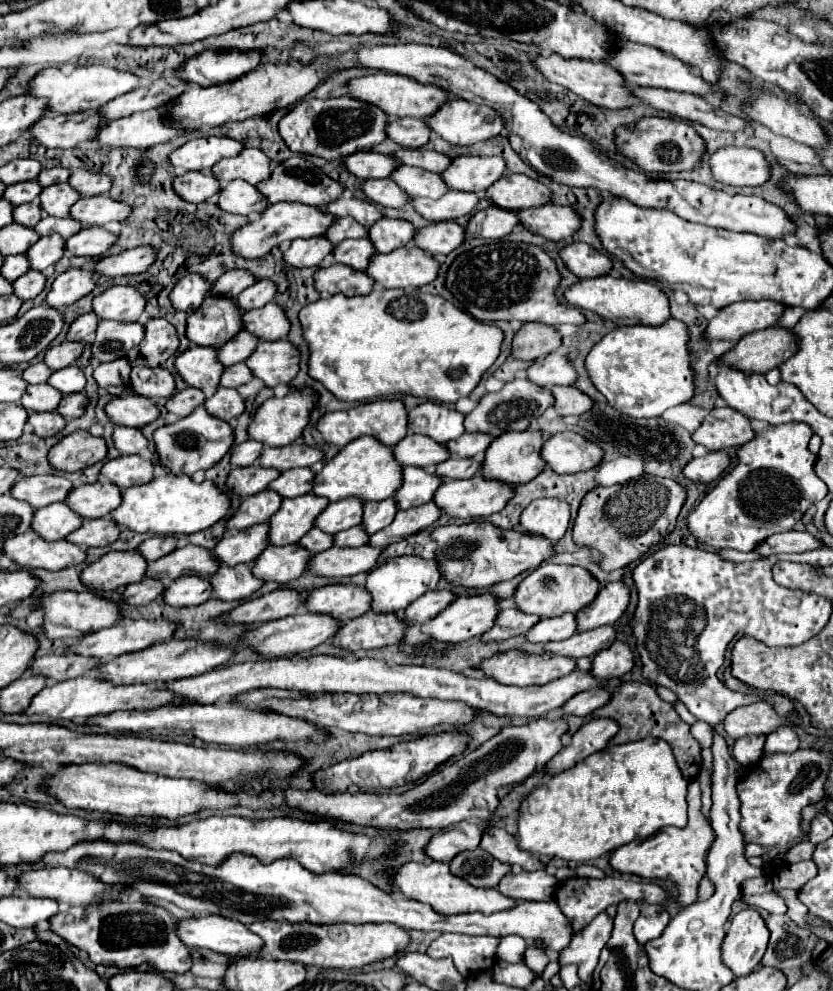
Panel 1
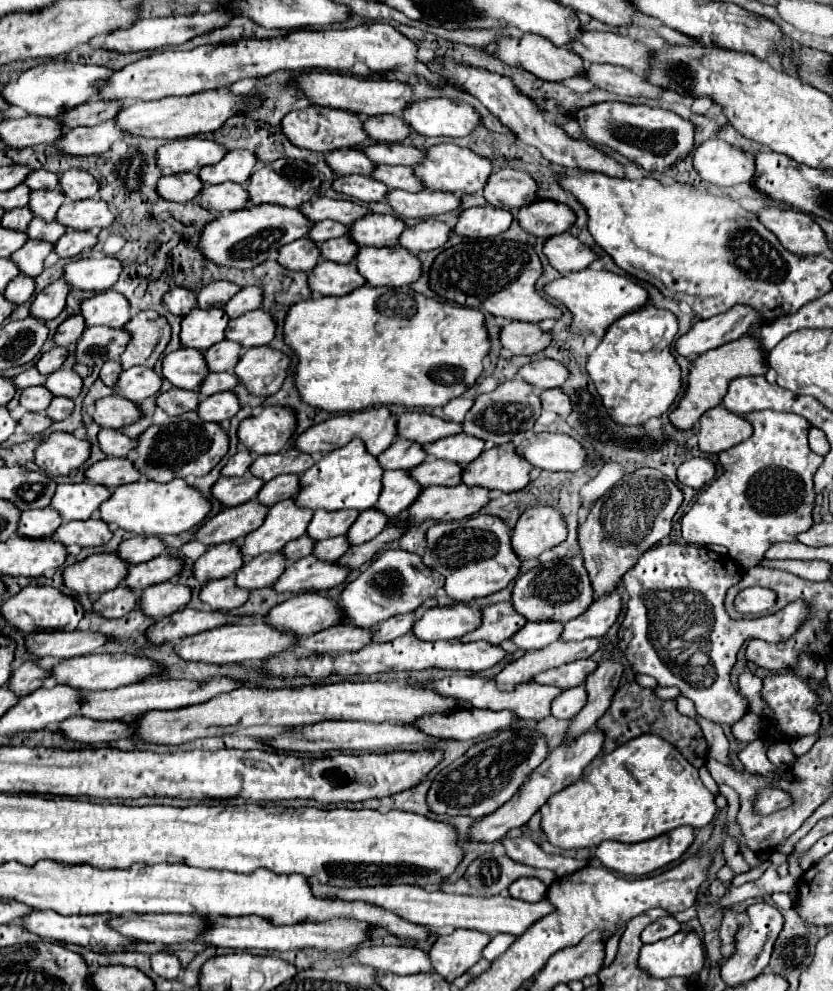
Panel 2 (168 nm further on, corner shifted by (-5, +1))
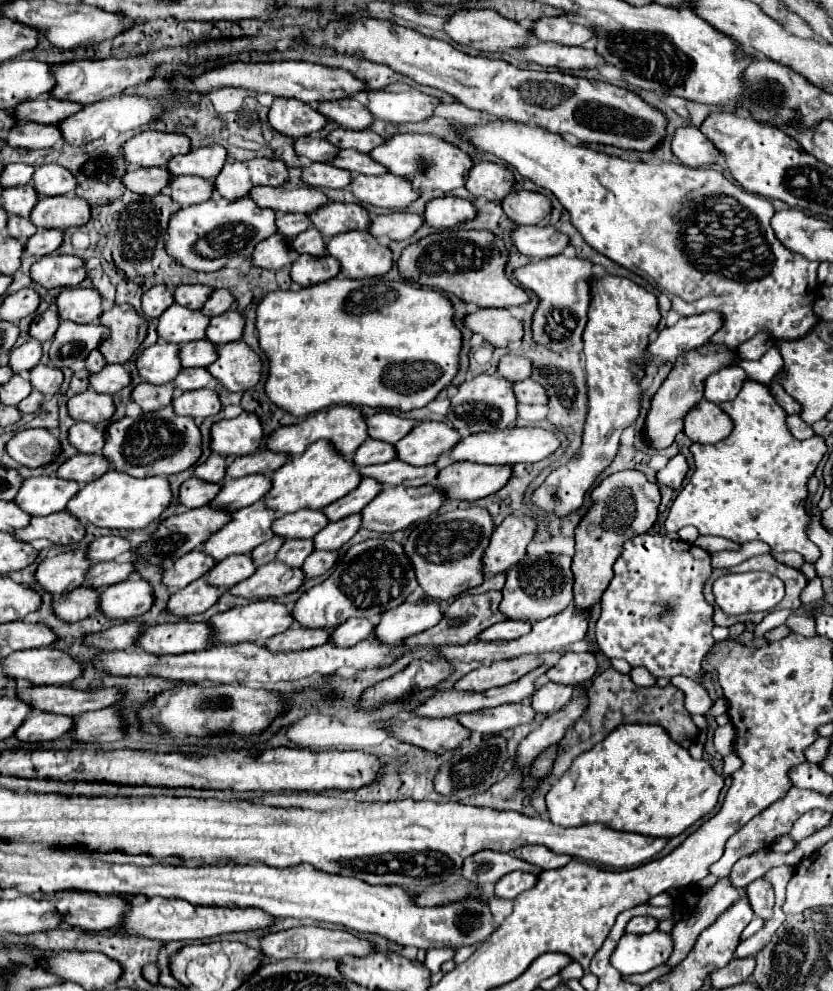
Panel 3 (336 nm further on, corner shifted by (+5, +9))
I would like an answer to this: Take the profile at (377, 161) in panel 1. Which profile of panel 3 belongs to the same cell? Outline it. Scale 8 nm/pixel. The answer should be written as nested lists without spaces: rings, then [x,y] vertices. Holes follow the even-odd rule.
[[[312,135],[294,139],[294,151],[300,157],[308,157],[310,161],[322,161],[322,163],[332,161],[334,155],[338,153],[338,149],[332,143],[328,143],[326,139],[320,139],[320,137],[312,137]]]

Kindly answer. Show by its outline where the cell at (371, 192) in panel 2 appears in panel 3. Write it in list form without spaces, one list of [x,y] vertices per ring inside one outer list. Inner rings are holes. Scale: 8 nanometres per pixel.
[[[308,163],[302,169],[300,179],[318,189],[344,189],[350,183],[350,173],[344,169],[338,169],[330,163]]]

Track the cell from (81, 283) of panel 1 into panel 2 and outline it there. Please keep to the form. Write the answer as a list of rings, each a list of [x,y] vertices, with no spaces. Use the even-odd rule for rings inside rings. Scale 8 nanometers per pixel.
[[[64,279],[50,283],[42,293],[36,295],[36,299],[30,307],[30,315],[36,319],[44,319],[44,321],[58,317],[62,313],[62,309],[66,307],[66,297],[68,297],[70,289],[72,287],[66,285]]]

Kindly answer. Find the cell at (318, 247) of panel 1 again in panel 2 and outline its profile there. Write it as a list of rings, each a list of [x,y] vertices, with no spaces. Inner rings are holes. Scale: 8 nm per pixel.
[[[306,237],[284,245],[280,249],[280,255],[278,255],[278,263],[290,271],[310,273],[318,261],[320,261],[318,245]]]

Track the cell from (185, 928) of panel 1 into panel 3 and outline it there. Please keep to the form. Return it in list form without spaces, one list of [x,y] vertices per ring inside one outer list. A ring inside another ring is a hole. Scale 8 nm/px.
[[[68,893],[54,903],[62,921],[80,931],[108,931],[120,923],[120,915],[128,911],[128,903],[116,895]]]

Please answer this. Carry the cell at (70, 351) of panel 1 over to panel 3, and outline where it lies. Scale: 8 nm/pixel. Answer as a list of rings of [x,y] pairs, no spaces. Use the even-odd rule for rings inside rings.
[[[30,339],[28,343],[12,349],[8,365],[12,367],[12,373],[18,375],[20,371],[30,371],[34,365],[38,365],[40,355],[42,355],[42,343]]]

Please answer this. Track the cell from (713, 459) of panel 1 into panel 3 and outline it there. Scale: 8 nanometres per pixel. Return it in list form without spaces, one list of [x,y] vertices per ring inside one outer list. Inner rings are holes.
[[[678,453],[676,457],[672,457],[668,461],[668,465],[656,473],[656,481],[670,487],[670,489],[678,489],[684,481],[688,473],[688,463],[686,463],[686,457],[682,453]]]

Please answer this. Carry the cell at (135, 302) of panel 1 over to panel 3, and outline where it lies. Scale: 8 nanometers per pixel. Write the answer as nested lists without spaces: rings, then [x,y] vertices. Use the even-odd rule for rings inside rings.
[[[62,289],[56,297],[60,319],[74,323],[96,323],[102,313],[102,297],[96,289]]]

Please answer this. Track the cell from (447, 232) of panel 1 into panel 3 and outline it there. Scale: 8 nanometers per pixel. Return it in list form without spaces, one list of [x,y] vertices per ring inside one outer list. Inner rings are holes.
[[[392,211],[386,215],[374,217],[368,225],[368,233],[374,235],[376,239],[402,241],[402,239],[408,239],[422,223],[424,223],[422,215],[414,215],[408,211]]]

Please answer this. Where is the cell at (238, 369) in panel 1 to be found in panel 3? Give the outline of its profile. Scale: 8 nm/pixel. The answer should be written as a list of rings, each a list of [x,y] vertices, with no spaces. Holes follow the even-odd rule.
[[[182,369],[176,379],[174,385],[180,391],[194,391],[194,389],[204,389],[210,383],[212,375],[206,369]]]

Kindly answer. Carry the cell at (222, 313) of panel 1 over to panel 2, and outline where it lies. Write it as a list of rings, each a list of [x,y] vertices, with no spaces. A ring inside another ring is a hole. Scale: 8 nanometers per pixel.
[[[194,307],[182,319],[180,341],[182,341],[184,347],[206,351],[214,343],[220,343],[224,339],[226,323],[228,323],[228,315],[226,315],[224,309],[218,309],[218,307],[212,307],[212,309]]]

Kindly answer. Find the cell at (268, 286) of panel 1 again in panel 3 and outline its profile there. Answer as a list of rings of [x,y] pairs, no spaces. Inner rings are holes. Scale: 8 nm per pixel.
[[[218,289],[218,291],[214,291],[210,297],[208,297],[208,301],[204,303],[204,307],[202,307],[202,313],[204,315],[208,315],[208,317],[214,317],[214,315],[222,315],[224,311],[228,311],[228,309],[232,309],[234,307],[234,297],[230,295],[230,291],[224,291],[224,289]]]

